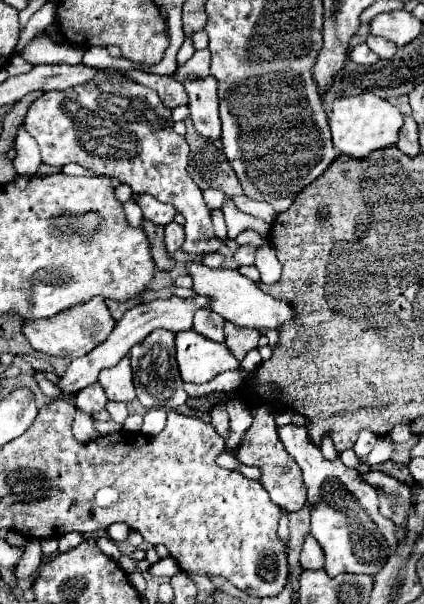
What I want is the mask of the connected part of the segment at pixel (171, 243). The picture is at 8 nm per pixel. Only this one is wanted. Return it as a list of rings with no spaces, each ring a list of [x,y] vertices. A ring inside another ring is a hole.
[[[171,222],[165,226],[165,248],[167,252],[175,252],[183,246],[185,234],[183,234],[183,226],[177,222]]]

